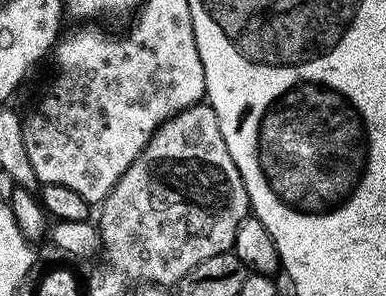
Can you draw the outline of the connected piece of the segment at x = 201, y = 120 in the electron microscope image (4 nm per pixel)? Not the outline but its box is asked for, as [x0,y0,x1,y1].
[98,101,250,273]

